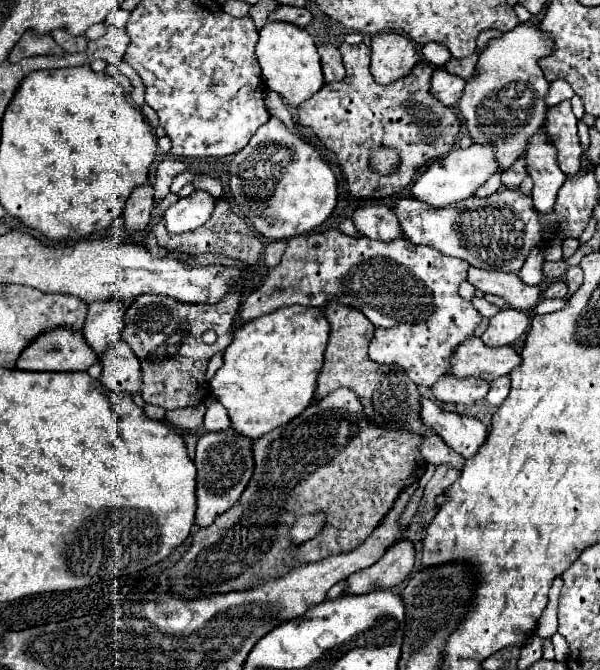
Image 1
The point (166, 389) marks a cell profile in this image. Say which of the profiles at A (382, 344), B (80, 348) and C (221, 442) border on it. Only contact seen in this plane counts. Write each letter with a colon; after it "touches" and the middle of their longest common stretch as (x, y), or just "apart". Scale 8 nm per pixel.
A: touches (238, 311)
B: apart
C: apart

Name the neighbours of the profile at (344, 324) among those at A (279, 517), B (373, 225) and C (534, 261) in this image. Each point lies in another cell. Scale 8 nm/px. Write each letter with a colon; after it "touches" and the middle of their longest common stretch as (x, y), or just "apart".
A: touches (375, 424)
B: apart
C: apart

